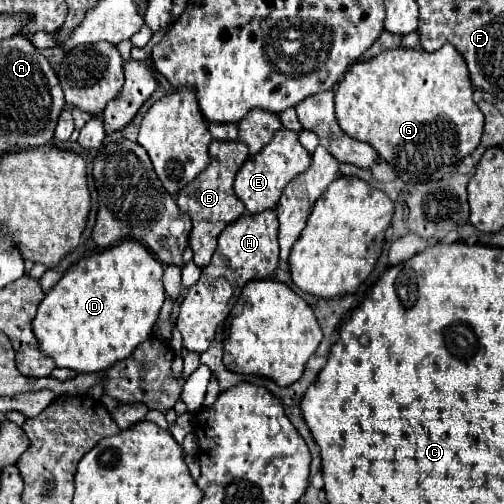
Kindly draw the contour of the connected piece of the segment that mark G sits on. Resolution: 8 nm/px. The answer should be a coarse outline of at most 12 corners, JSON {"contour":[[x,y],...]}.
{"contour":[[464,58],[352,64],[336,120],[404,182],[456,174],[484,116]]}

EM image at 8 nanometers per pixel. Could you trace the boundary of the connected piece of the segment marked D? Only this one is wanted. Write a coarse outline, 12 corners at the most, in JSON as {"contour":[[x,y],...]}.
{"contour":[[124,240],[72,264],[32,322],[56,366],[102,372],[166,300]]}

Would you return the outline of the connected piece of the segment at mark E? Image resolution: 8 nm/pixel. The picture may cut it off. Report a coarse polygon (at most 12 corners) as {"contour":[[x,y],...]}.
{"contour":[[280,128],[234,192],[248,214],[274,208],[312,158],[294,130]]}

